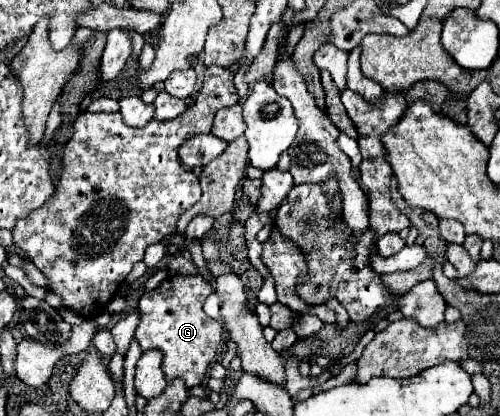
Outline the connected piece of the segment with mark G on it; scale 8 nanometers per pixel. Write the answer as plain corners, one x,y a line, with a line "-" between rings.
173,274
155,290
145,292
139,300
141,320
135,330
135,338
143,350
161,350
165,378
179,378
187,388
199,386
203,382
209,366
217,360
223,342
223,324
218,320
222,302
216,292
211,292
211,284
205,282
199,274

